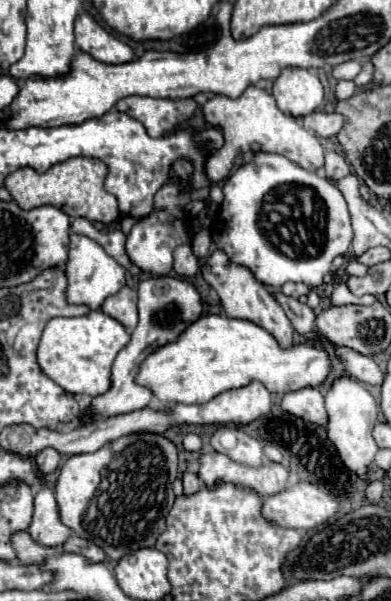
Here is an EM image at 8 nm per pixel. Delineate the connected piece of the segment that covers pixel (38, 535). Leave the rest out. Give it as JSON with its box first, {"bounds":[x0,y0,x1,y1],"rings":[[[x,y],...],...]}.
{"bounds":[27,487,73,547],"rings":[[[41,487],[41,491],[35,495],[33,521],[27,531],[37,543],[47,547],[59,547],[73,535],[73,531],[59,519],[59,509],[53,489]]]}

